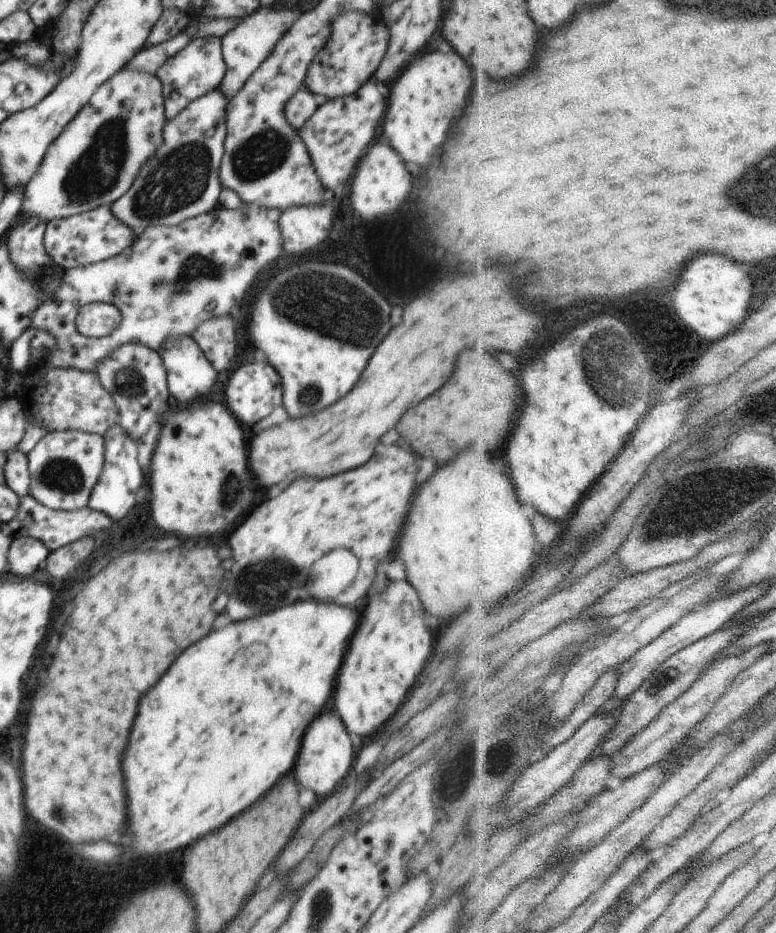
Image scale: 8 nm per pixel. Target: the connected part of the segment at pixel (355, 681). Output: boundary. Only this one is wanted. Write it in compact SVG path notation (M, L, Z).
M390 582L386 592L374 596L360 620L352 644L342 662L334 710L350 734L369 741L382 724L402 706L418 674L433 654L430 628L424 624L424 608L416 590L406 582Z

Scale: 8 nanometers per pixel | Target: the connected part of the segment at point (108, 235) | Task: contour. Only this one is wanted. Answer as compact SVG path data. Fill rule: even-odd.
M102 205L79 215L51 220L47 223L44 234L44 248L46 248L46 254L50 254L50 258L57 265L64 269L71 269L116 256L138 238L134 230L112 214L110 206Z

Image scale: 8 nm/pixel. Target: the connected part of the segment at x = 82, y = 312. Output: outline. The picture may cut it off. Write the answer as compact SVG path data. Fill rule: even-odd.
M94 302L83 306L76 315L75 326L86 337L110 336L121 321L121 312L112 303Z

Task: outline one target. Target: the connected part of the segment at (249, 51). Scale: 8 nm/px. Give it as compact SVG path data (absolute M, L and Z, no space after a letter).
M260 6L250 15L246 15L240 22L232 25L230 32L224 34L221 39L222 54L227 69L218 89L224 96L228 96L230 99L236 96L250 75L272 52L272 48L276 46L280 36L292 26L292 22L298 20L298 16L300 16L298 10Z

